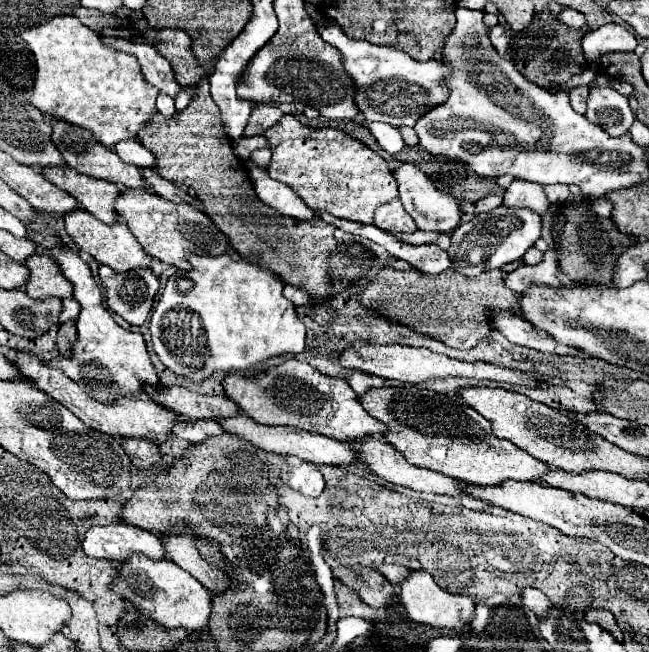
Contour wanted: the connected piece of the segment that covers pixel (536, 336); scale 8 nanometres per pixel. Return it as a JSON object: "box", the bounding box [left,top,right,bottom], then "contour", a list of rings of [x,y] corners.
{"box":[491,309,589,359],"contour":[[[493,309],[491,327],[497,329],[499,333],[503,333],[511,343],[521,345],[521,347],[531,347],[531,349],[551,353],[551,355],[573,355],[573,357],[589,359],[589,355],[585,351],[579,351],[577,347],[567,347],[563,343],[555,343],[555,339],[551,339],[545,331],[535,331],[535,327],[531,327],[531,323],[527,323],[519,315],[511,315],[509,311]]]}

